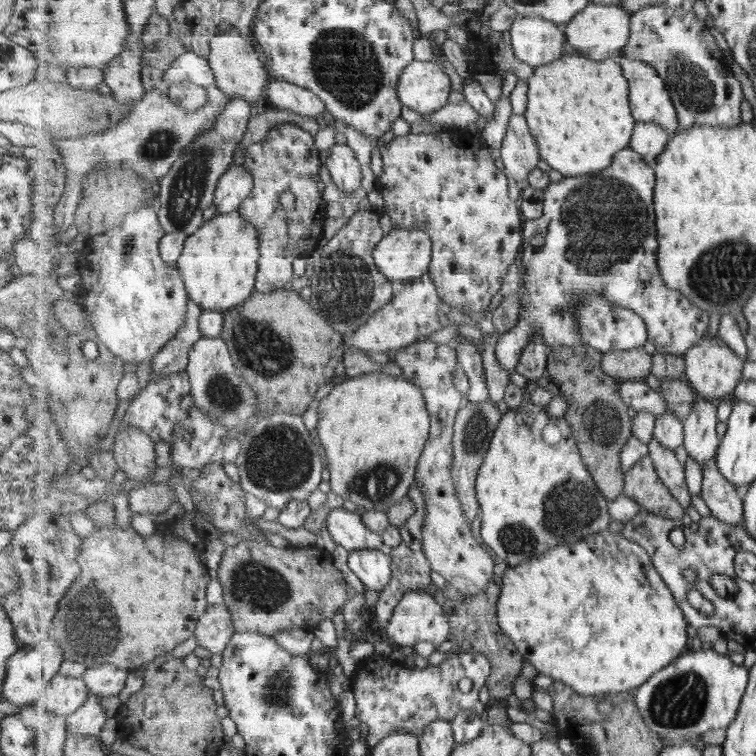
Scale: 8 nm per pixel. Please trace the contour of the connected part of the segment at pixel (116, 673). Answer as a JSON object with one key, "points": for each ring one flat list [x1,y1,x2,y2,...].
{"points":[[105,664,101,668,91,668,85,672,85,682,91,692,99,694,99,697,119,696,127,684,130,670,119,670,111,664]]}

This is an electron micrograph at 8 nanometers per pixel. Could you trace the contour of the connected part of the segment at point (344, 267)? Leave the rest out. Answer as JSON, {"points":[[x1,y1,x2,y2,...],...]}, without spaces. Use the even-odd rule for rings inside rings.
{"points":[[363,205,349,218,344,226,329,242,324,242,320,248,321,259,316,263,309,284,311,295,309,303,316,314,330,321,330,325,343,336,353,334,360,326,363,326,373,313,393,300,393,284,383,274,375,262,373,251,378,243,385,237,379,226,380,212,373,206]]}

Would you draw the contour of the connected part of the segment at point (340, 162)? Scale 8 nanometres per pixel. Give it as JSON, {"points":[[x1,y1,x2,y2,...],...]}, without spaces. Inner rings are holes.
{"points":[[337,145,328,148,329,156,325,167,329,171,334,185,347,194,353,194,361,188,363,170,355,158,353,148,348,145]]}

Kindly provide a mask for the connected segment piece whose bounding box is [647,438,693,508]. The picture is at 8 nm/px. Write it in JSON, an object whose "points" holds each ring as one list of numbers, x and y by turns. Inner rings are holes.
{"points":[[653,438,647,448,656,471,661,480,669,487,669,490,673,492,673,496,677,498,681,506,685,508,693,506,693,496,685,472,686,465,677,460,675,451,665,448,657,438]]}

